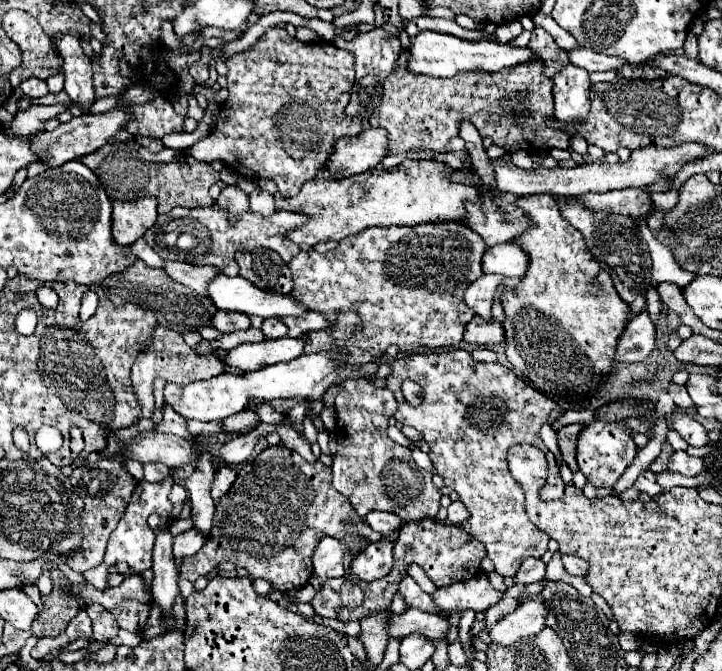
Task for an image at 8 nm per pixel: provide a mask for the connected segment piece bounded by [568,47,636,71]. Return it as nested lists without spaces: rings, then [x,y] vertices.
[[[574,49],[568,51],[572,65],[582,67],[586,71],[620,71],[624,65],[636,65],[630,61],[622,61],[622,57],[614,57],[614,55],[604,55],[604,53],[596,53],[592,49]]]

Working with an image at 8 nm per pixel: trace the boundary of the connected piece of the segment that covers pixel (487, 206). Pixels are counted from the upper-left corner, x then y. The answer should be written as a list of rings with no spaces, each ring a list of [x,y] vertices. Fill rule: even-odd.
[[[482,193],[482,205],[466,203],[466,225],[472,227],[484,239],[486,247],[510,241],[530,227],[530,217],[526,217],[524,211],[516,205],[518,199],[522,197],[502,193],[492,201],[488,193]],[[502,211],[508,215],[502,217]]]

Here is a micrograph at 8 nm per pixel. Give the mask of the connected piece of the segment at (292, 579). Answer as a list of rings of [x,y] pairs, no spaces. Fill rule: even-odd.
[[[284,445],[266,447],[254,461],[244,463],[230,491],[216,503],[210,539],[194,555],[186,557],[180,575],[196,581],[214,571],[222,561],[246,569],[250,577],[268,579],[276,589],[300,589],[312,575],[312,551],[326,535],[346,545],[346,567],[358,553],[362,535],[346,535],[350,519],[358,517],[342,493],[332,487],[330,467],[320,459],[308,463]]]

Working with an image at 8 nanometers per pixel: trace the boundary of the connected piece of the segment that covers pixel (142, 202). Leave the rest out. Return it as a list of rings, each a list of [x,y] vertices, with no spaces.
[[[140,197],[138,201],[112,203],[112,233],[120,245],[130,245],[142,239],[158,217],[156,197]]]

